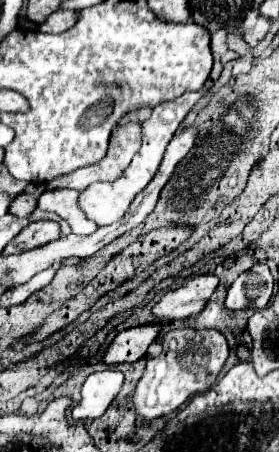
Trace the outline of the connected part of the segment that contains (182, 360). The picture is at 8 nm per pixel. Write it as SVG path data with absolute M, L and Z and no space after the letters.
M170 330L162 338L160 356L148 360L146 372L136 386L132 400L136 414L146 420L154 420L176 412L190 396L206 392L216 382L226 358L228 342L218 330Z

